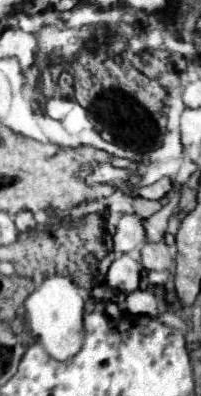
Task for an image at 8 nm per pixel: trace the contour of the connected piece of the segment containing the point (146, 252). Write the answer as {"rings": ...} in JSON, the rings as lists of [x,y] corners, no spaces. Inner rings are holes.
{"rings":[[[146,243],[142,247],[142,267],[148,271],[164,271],[170,269],[172,257],[168,253],[168,245],[160,243]]]}

